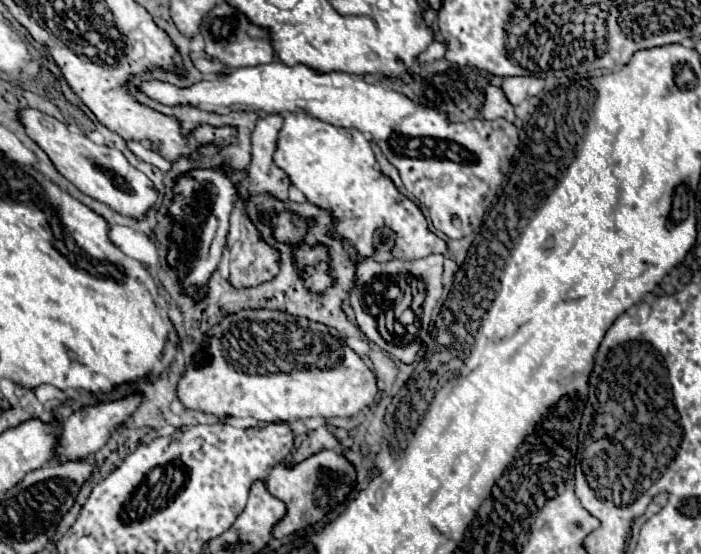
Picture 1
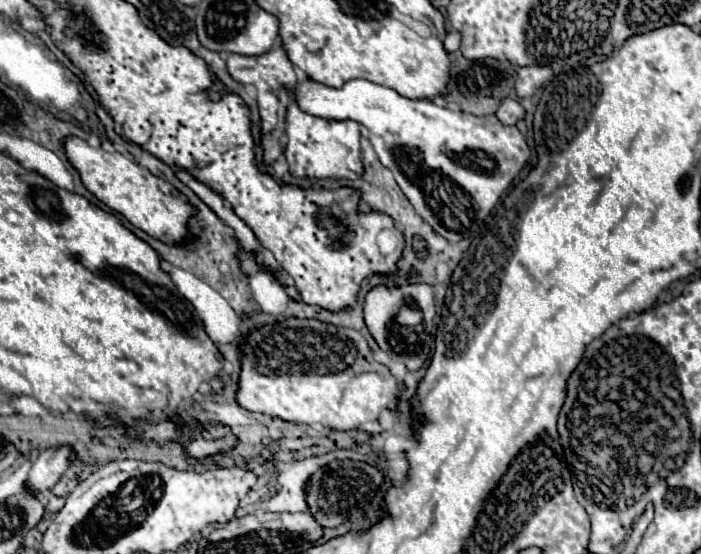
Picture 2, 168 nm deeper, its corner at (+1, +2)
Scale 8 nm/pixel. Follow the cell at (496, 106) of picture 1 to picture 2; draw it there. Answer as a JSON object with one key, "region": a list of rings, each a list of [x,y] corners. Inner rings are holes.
{"region":[[[505,98],[497,110],[497,118],[507,126],[515,126],[521,118],[525,118],[525,108],[517,100]]]}

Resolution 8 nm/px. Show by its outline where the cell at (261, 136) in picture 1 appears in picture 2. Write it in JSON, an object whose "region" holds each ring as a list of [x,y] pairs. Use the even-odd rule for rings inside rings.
{"region":[[[283,46],[271,48],[267,54],[259,58],[243,58],[241,54],[229,54],[227,58],[227,68],[231,76],[241,82],[241,84],[253,84],[257,88],[257,102],[259,102],[259,114],[263,122],[263,150],[265,150],[265,162],[275,162],[277,156],[281,154],[279,140],[285,132],[285,112],[287,104],[291,100],[291,94],[287,94],[287,86],[295,86],[297,76],[293,70],[293,64],[283,50]]]}

